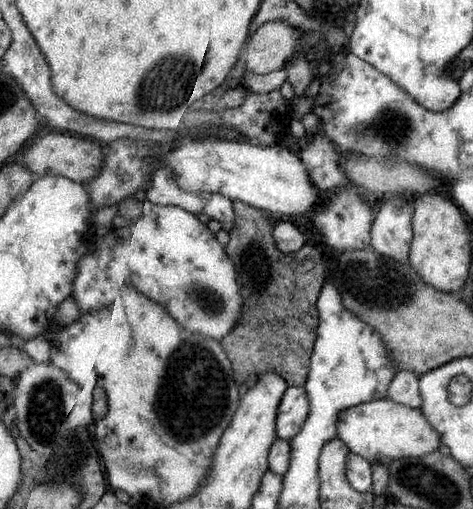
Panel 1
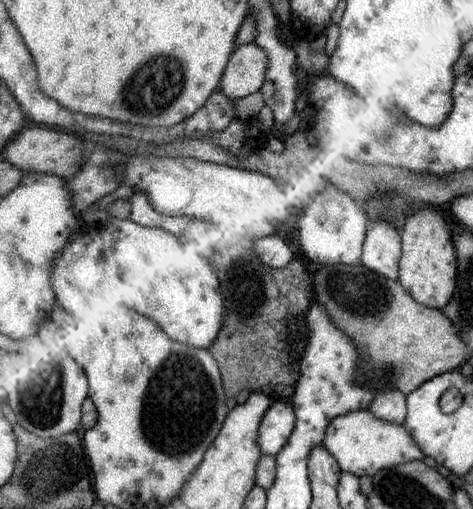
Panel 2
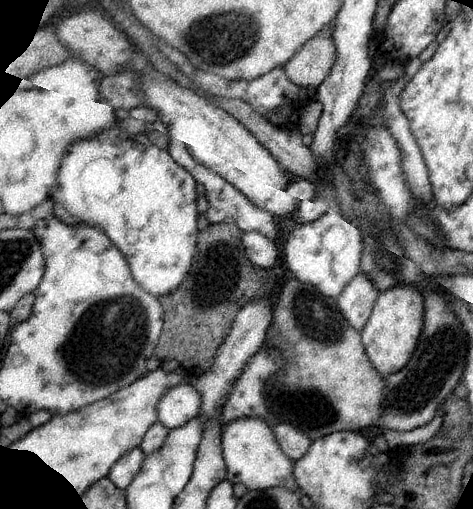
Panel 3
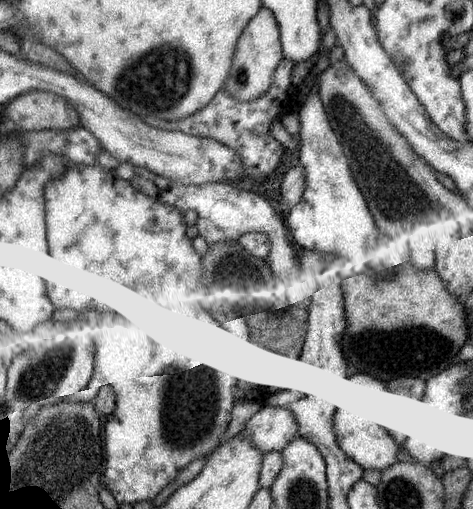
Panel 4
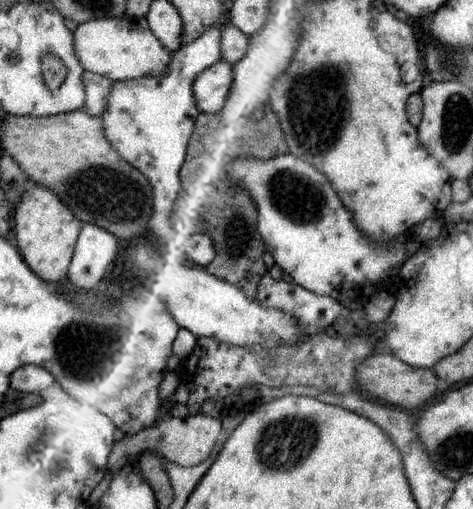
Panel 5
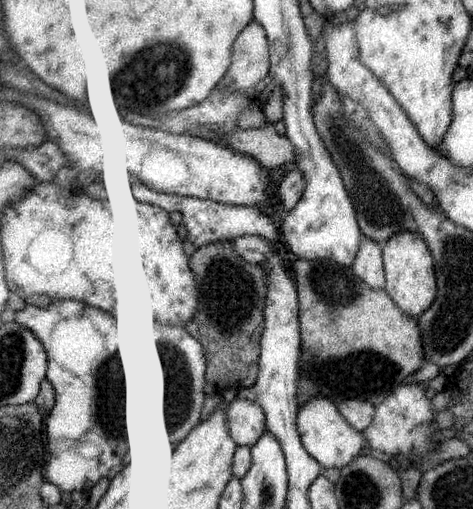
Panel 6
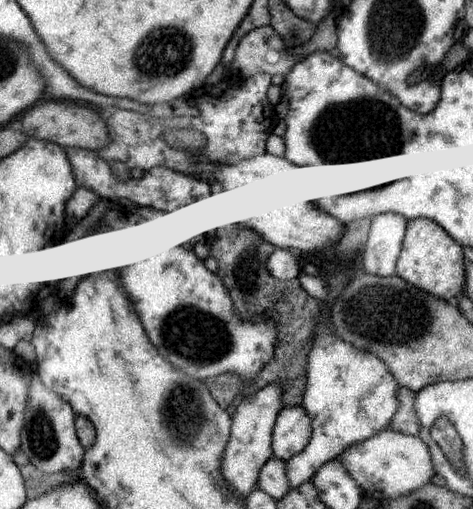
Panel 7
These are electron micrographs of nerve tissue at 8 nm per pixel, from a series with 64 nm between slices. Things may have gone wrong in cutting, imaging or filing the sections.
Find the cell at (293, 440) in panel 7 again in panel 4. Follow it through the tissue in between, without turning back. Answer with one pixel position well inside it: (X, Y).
(271, 427)

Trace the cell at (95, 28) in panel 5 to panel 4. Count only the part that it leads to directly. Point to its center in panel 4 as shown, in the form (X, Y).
(358, 433)

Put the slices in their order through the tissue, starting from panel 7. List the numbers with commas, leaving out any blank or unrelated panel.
7, 5, 1, 2, 3, 6, 4

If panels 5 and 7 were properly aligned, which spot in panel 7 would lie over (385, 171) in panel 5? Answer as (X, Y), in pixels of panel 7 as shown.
(106, 367)

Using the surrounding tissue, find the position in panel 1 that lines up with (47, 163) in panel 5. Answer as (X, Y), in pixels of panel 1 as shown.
(450, 309)

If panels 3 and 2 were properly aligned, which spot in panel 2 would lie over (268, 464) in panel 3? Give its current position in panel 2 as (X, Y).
(376, 444)

